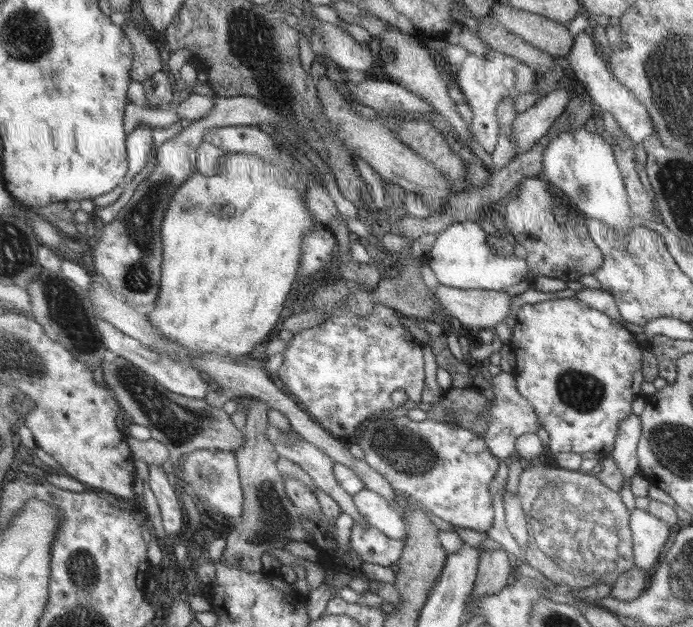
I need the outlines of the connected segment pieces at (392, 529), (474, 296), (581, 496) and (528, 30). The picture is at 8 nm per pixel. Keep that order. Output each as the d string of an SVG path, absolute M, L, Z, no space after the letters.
M362 489L353 496L358 512L368 520L368 524L382 531L388 538L404 540L407 536L404 530L404 518L384 496L377 491Z
M440 283L432 292L455 323L473 330L495 328L511 311L511 296L504 292L484 289L462 290Z
M544 463L525 464L518 478L517 496L526 514L529 532L524 562L539 570L549 584L568 584L572 590L600 583L613 585L618 577L636 566L633 531L629 526L630 512L619 492L606 487L596 476Z
M503 1L494 4L492 16L508 32L538 47L552 57L564 56L574 46L574 36L568 26L552 21L542 15L532 14L516 7L508 6Z

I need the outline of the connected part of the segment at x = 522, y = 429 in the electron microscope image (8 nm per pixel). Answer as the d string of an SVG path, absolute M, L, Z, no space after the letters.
M500 371L495 376L492 375L492 392L496 395L490 402L490 407L486 407L486 434L484 434L485 442L489 449L493 451L498 458L506 458L516 454L517 438L524 434L535 433L536 430L542 428L542 423L538 419L537 411L534 405L530 403L525 395L518 391L518 381L514 372L508 373Z

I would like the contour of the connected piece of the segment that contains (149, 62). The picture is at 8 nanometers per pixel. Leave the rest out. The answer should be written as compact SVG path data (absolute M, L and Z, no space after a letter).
M126 21L122 26L126 36L130 38L132 47L136 52L133 58L132 78L140 81L148 80L159 70L164 70L166 64L154 42L140 29L136 28L133 21Z

